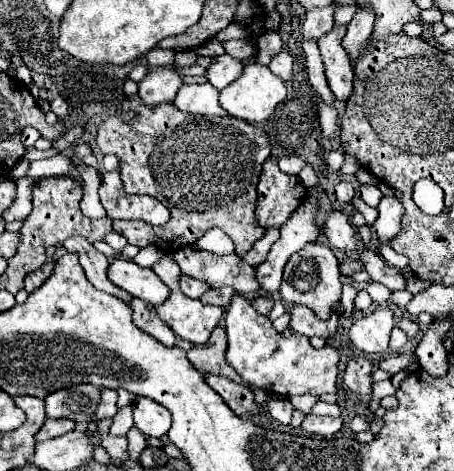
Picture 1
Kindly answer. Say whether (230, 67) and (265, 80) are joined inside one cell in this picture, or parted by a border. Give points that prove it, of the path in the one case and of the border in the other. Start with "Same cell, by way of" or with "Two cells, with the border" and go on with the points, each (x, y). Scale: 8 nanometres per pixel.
Two cells, with the border (219, 91), (222, 91), (240, 77), (246, 62)

